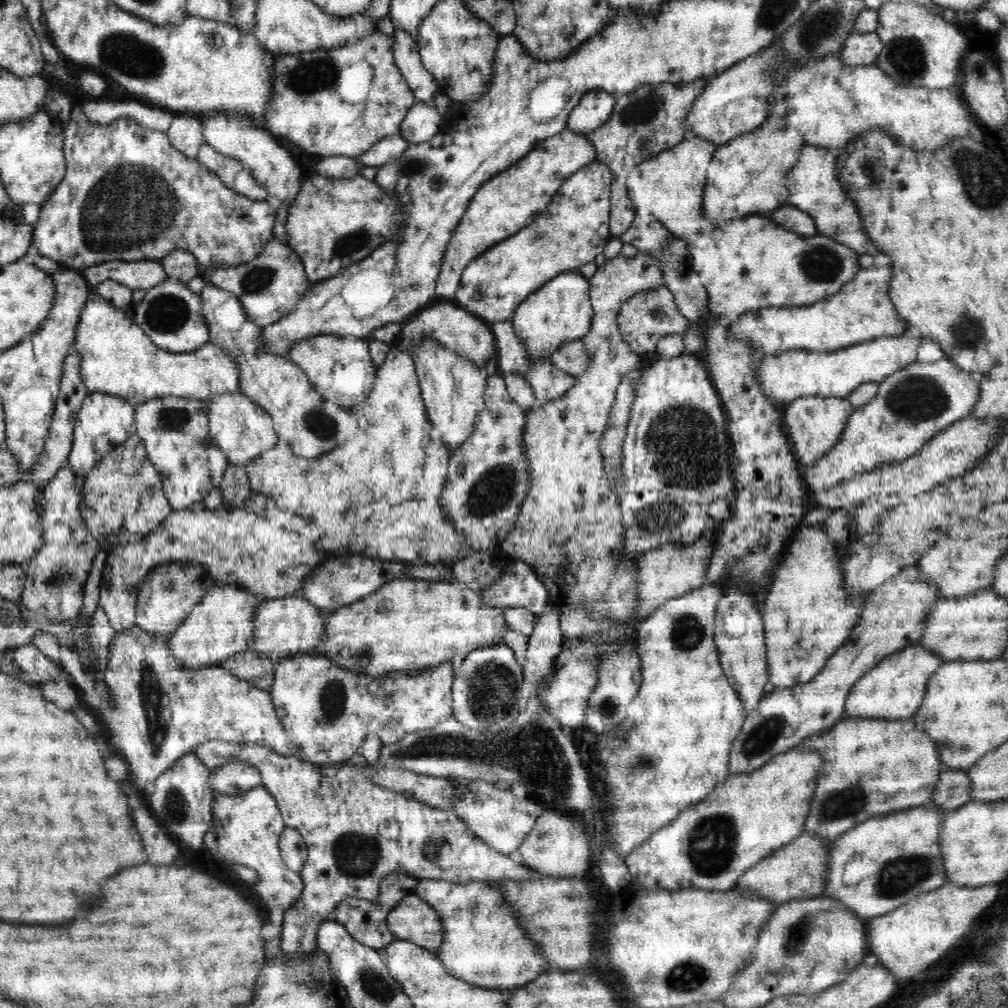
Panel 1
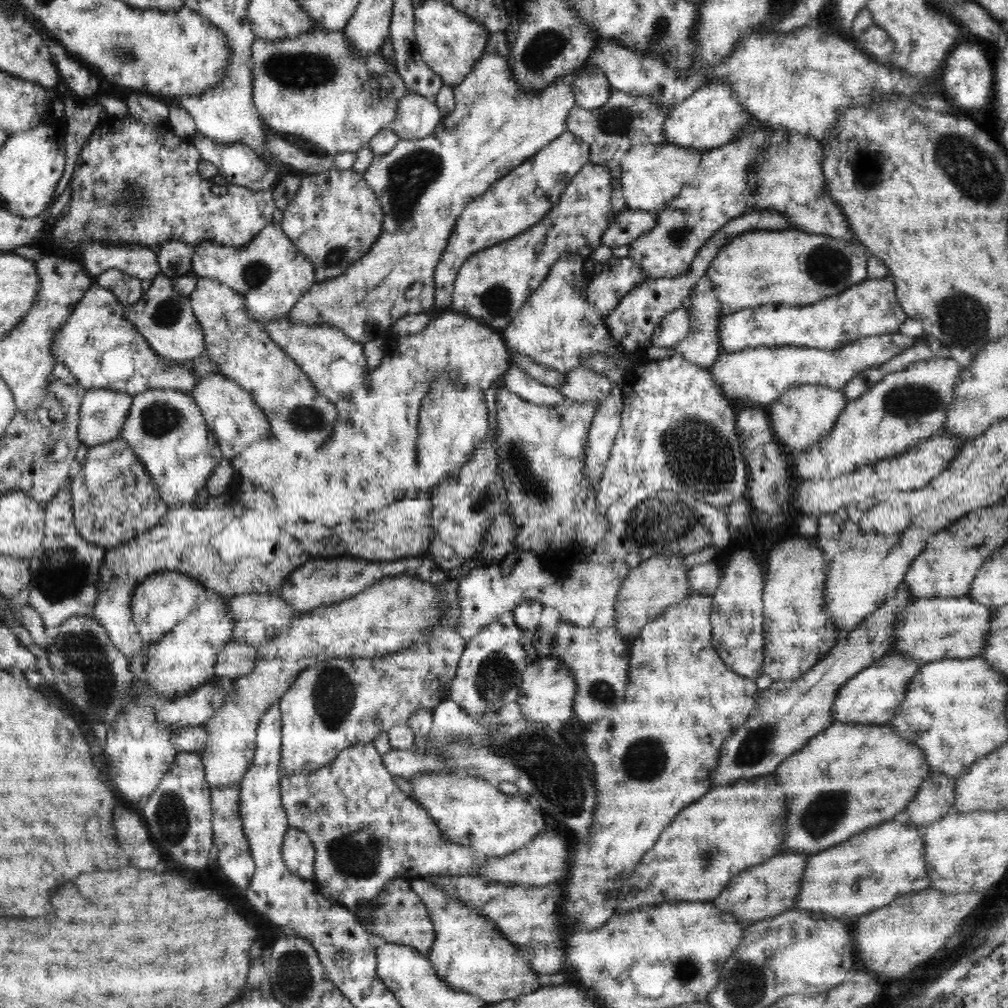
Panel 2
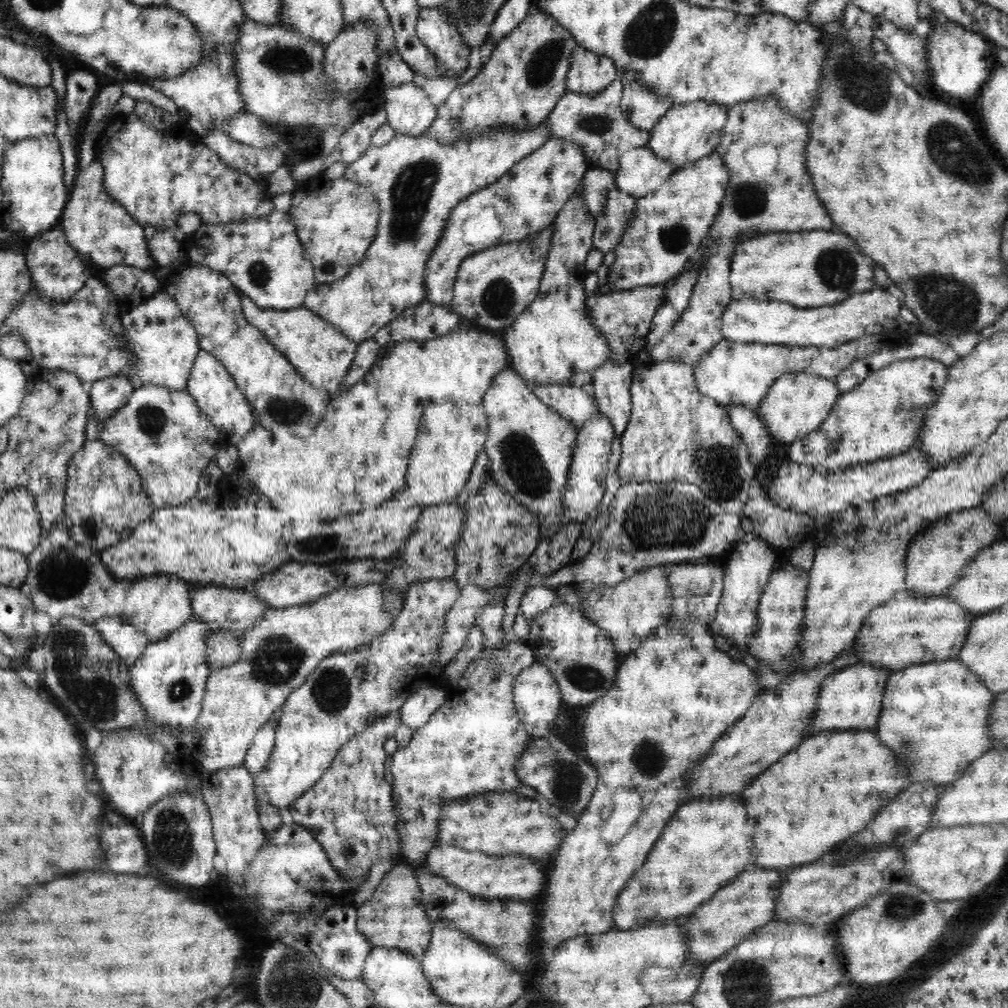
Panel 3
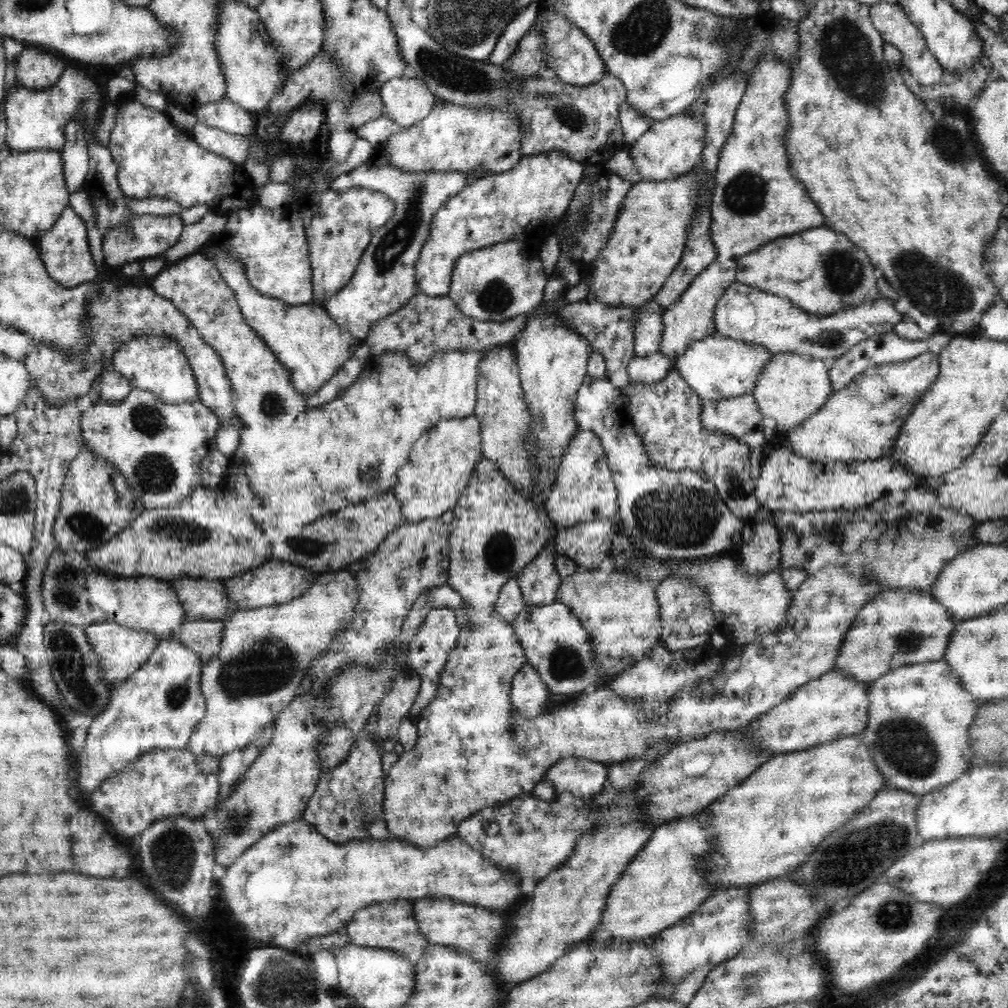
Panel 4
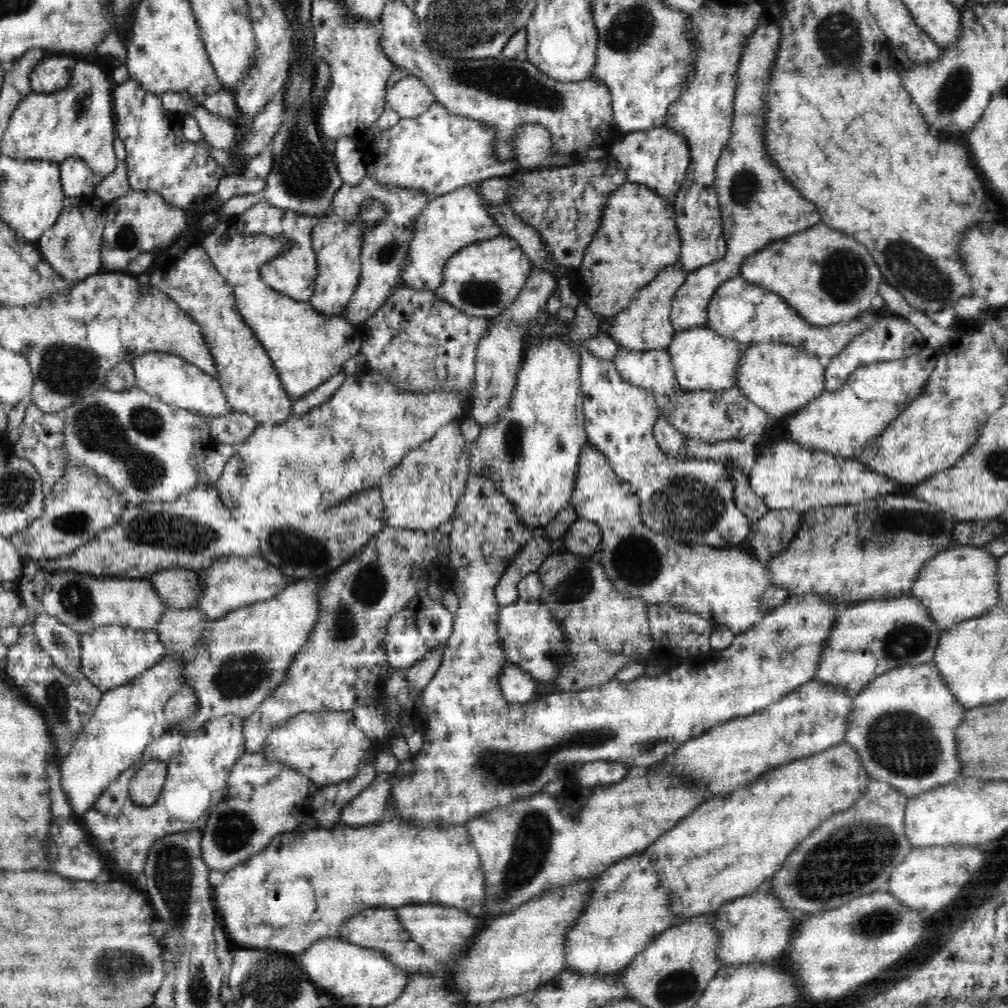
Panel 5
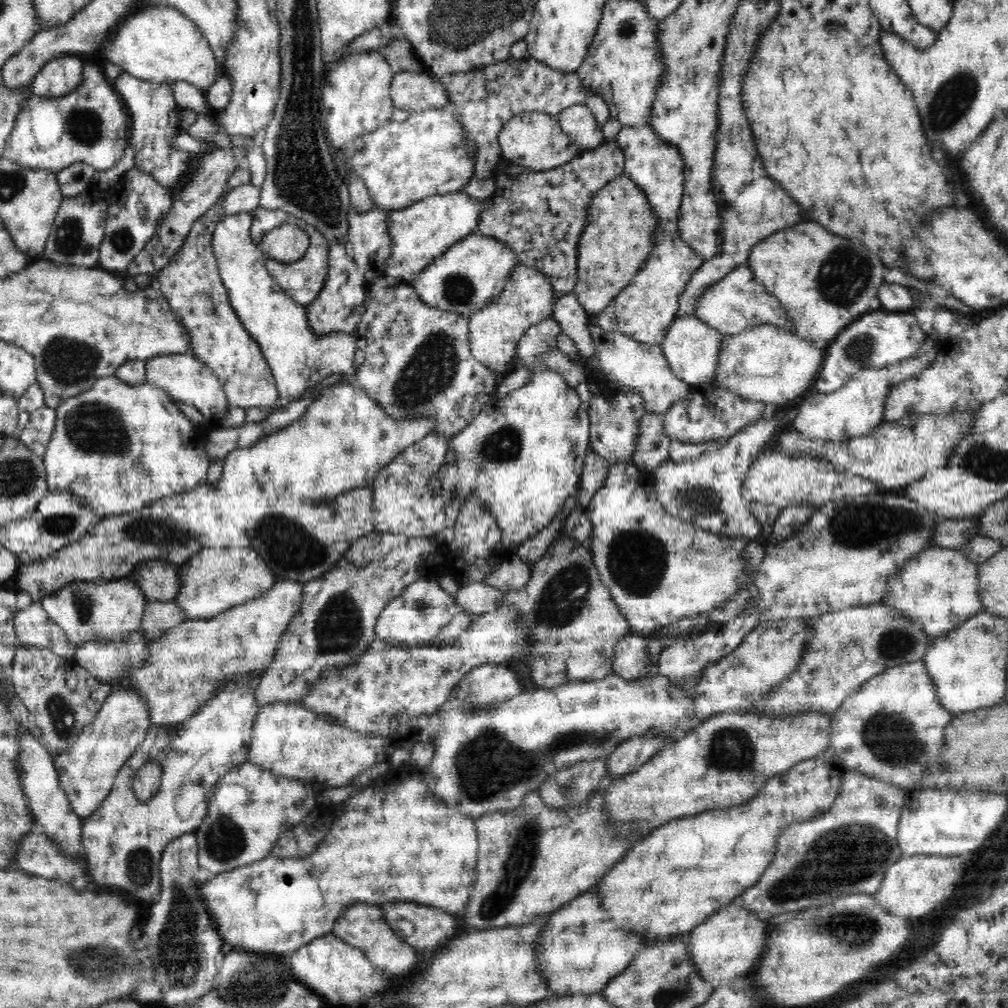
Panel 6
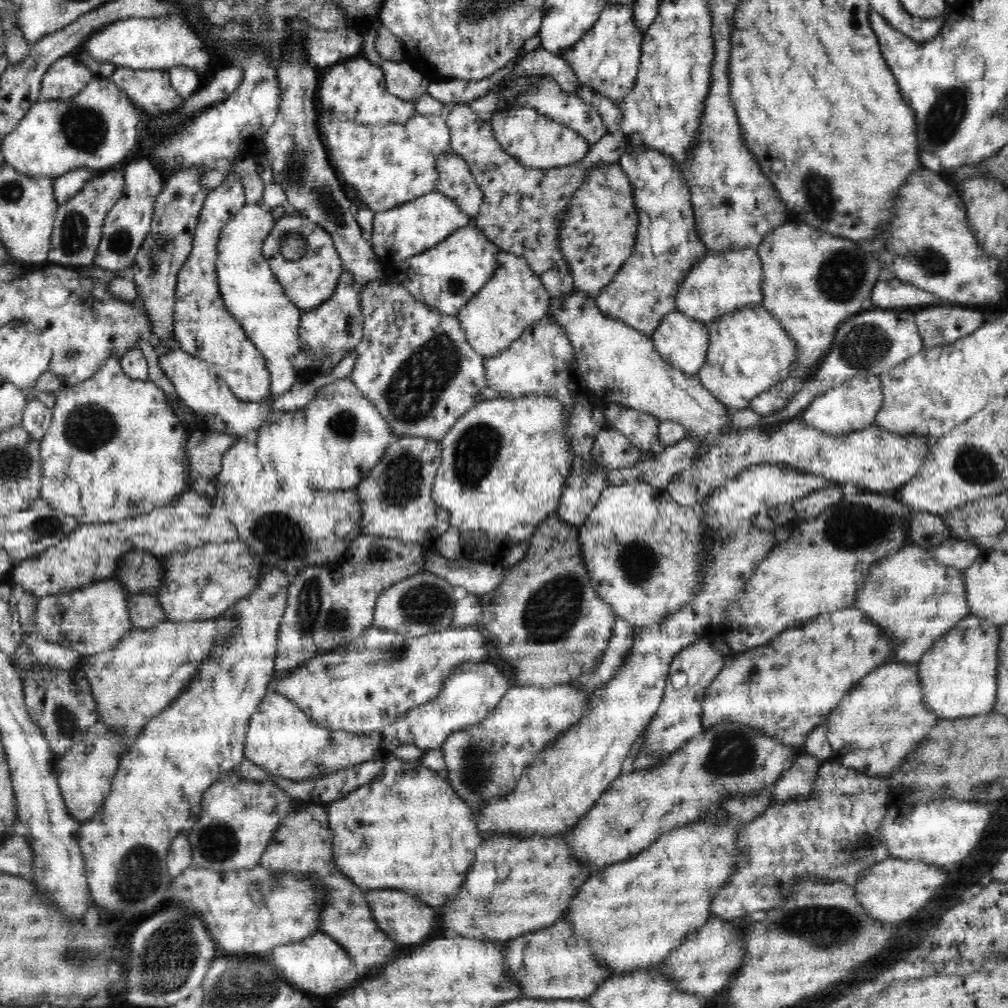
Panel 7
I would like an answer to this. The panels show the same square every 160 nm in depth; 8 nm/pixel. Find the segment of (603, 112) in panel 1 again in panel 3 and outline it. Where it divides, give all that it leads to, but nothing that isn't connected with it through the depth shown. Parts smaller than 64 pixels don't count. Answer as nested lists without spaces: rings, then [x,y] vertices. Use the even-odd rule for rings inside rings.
[[[578,45],[567,76],[567,90],[594,98],[617,79],[618,68],[611,58],[597,55]]]

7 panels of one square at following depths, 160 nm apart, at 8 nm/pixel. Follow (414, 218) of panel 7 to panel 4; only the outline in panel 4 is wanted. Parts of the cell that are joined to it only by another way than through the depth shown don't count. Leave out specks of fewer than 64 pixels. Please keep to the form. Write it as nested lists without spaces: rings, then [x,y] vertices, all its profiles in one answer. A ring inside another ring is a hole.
[[[548,150],[532,156],[523,155],[518,164],[510,170],[488,175],[466,185],[456,196],[448,199],[445,207],[433,216],[429,239],[421,248],[415,268],[419,292],[430,297],[449,296],[454,265],[467,252],[502,241],[521,240],[527,236],[538,236],[543,240],[552,235],[556,224],[566,213],[576,187],[582,180],[584,166],[584,163],[570,158],[563,150]]]

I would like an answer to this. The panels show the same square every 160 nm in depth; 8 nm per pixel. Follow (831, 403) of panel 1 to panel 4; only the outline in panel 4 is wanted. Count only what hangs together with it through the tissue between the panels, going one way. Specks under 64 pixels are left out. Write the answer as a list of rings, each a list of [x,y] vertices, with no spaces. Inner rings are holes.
[[[778,353],[768,368],[758,377],[753,395],[763,416],[772,418],[780,434],[788,434],[794,427],[808,420],[835,393],[829,377],[830,367],[822,359],[796,353]]]

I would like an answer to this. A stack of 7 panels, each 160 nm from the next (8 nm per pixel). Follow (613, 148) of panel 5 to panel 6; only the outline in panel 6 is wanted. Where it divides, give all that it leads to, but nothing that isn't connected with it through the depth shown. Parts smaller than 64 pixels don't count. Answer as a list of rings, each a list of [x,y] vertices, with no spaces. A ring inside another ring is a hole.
[[[648,125],[622,127],[618,133],[618,149],[624,155],[623,175],[634,181],[647,196],[657,220],[657,245],[631,283],[614,297],[614,302],[604,308],[596,320],[605,332],[620,332],[641,344],[662,346],[670,326],[677,318],[680,294],[690,276],[705,261],[698,257],[678,233],[678,212],[684,194],[684,159],[677,146],[662,140]]]

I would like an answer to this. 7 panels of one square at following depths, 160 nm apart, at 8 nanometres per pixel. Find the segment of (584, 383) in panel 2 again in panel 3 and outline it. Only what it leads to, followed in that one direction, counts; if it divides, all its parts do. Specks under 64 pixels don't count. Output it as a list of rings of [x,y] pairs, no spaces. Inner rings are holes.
[[[608,362],[592,371],[592,391],[588,395],[594,397],[594,403],[598,407],[599,414],[603,414],[610,419],[615,428],[616,435],[620,437],[625,432],[627,423],[631,417],[632,403],[629,388],[630,384],[632,384],[633,368],[634,364],[631,362],[622,364]]]

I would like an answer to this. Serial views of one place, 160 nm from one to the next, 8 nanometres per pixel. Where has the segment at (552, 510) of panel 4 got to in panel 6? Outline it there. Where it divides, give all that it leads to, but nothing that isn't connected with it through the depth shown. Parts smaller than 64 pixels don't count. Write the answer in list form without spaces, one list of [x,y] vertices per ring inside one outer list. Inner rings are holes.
[[[611,462],[602,488],[594,492],[586,506],[586,514],[593,526],[590,548],[593,563],[635,634],[648,637],[652,628],[709,615],[731,601],[738,591],[750,592],[755,588],[756,572],[747,570],[743,555],[752,539],[714,535],[668,515],[654,497],[650,472],[636,470],[633,463]]]

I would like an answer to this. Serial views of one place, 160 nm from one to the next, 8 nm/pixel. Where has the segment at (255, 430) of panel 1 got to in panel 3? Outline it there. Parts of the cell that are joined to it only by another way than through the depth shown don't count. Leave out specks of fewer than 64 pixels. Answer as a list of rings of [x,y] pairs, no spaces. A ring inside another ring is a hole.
[[[201,350],[198,353],[186,389],[194,397],[203,413],[208,416],[210,422],[218,429],[223,445],[237,447],[250,434],[250,429],[257,425],[257,418],[246,395],[240,390],[227,369],[208,350]]]

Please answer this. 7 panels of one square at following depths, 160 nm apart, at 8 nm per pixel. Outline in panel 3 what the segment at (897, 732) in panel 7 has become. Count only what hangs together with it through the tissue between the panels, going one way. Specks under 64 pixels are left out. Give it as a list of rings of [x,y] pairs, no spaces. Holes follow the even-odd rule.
[[[959,658],[942,660],[940,662],[929,662],[914,665],[899,671],[896,671],[889,676],[885,693],[883,694],[882,710],[879,716],[879,721],[874,730],[880,737],[880,740],[891,748],[893,754],[897,754],[901,760],[901,764],[906,766],[909,772],[910,782],[923,782],[932,781],[934,784],[940,786],[949,785],[952,782],[958,780],[958,777],[966,772],[966,769],[974,762],[978,760],[978,757],[984,756],[988,751],[993,748],[993,740],[990,730],[990,714],[991,706],[994,704],[996,693],[992,692],[981,680],[978,680],[979,676],[974,674],[968,666],[966,666]]]

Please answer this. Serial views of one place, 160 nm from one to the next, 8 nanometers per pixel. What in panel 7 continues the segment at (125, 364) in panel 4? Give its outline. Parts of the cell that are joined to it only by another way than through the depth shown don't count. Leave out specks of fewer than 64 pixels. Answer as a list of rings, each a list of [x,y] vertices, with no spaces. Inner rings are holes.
[[[175,347],[173,350],[166,350],[158,356],[159,366],[165,377],[174,385],[179,398],[193,410],[194,415],[202,416],[204,424],[209,430],[214,430],[220,433],[228,433],[230,435],[242,438],[247,438],[252,435],[254,430],[262,429],[262,424],[269,418],[272,418],[273,413],[270,412],[270,400],[274,395],[270,394],[270,398],[257,403],[244,403],[238,400],[234,393],[230,391],[228,385],[215,372],[209,369],[209,366],[204,360],[196,358],[182,349]]]

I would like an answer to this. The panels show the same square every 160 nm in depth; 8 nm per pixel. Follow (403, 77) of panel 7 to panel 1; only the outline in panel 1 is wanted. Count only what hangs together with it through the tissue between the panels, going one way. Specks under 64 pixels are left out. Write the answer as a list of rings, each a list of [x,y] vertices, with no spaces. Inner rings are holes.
[[[416,102],[402,121],[400,135],[412,145],[428,142],[440,132],[441,117],[433,104]]]

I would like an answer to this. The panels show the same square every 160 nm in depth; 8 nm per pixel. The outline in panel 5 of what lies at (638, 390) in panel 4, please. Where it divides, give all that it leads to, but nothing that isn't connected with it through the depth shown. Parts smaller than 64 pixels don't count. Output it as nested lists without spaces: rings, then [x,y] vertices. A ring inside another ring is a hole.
[[[658,404],[658,418],[653,428],[653,436],[664,455],[676,459],[690,458],[686,452],[687,441],[690,440],[684,433],[678,431],[669,421],[666,406]],[[729,461],[724,464],[724,467],[726,467],[732,487],[734,487],[732,495],[734,495],[736,508],[740,509],[749,521],[760,520],[769,509],[751,487],[749,475],[744,473],[736,461]]]

